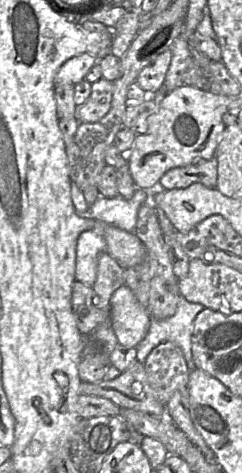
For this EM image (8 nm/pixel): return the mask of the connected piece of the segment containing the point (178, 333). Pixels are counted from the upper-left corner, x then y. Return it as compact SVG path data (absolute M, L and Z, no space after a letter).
M180 294L178 308L173 316L163 320L151 318L146 337L136 347L137 360L143 364L155 347L169 341L182 349L189 371L195 370L197 367L192 356L192 333L195 318L204 308L202 304L190 303Z

